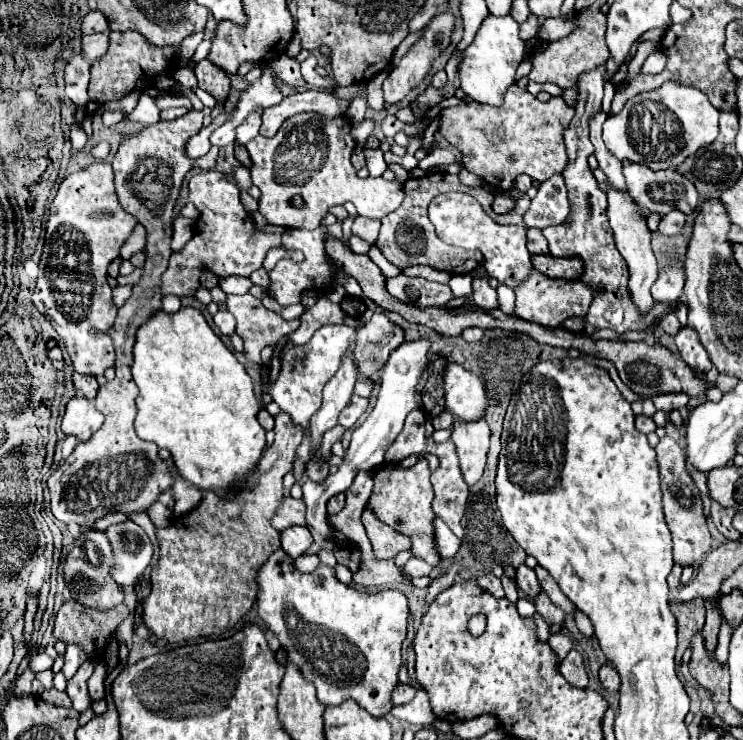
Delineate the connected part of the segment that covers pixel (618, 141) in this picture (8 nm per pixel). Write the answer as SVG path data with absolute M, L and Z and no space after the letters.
M666 82L658 90L630 98L618 114L608 116L604 122L604 142L620 162L626 158L636 164L646 164L652 170L678 168L698 148L716 140L718 116L720 112L700 90Z

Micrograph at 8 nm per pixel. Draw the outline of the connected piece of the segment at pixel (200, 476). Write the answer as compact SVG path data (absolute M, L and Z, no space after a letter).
M190 306L176 314L160 310L140 326L132 376L140 390L136 434L166 448L180 476L196 488L212 490L222 500L238 494L258 466L266 430L256 420L260 404L252 390L252 378L212 332L202 312Z

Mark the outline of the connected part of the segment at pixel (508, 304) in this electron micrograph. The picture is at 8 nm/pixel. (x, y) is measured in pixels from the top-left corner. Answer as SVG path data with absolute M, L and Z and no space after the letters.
M499 284L496 288L496 292L499 301L499 309L507 315L513 315L515 308L515 293L513 289L506 285Z

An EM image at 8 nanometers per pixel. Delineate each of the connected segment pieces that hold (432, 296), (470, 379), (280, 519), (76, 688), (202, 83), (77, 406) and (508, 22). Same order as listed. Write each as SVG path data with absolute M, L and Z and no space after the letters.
M406 274L386 278L386 290L400 302L416 308L446 306L446 302L452 300L452 290L448 284L436 284L426 278L410 278Z
M448 362L444 374L444 390L446 406L458 420L476 422L484 418L488 398L482 380L474 372L464 370L456 362Z
M286 496L276 518L272 518L272 524L276 526L276 530L284 530L290 526L304 526L304 502Z
M88 658L80 670L76 672L76 676L72 680L68 680L68 696L72 700L72 706L80 712L88 710L92 706L92 698L88 694L88 678L92 676L92 666L96 666L96 660Z
M200 60L194 66L194 74L198 78L198 88L210 92L218 102L224 102L230 94L230 78L228 74L214 66L210 60Z
M74 396L68 406L66 414L62 418L62 432L72 434L78 440L86 442L100 426L104 424L104 416L96 410L92 400L86 400L84 396Z
M486 16L482 20L474 42L462 52L462 60L458 64L460 88L470 100L488 106L502 106L504 94L514 84L516 68L526 52L526 42L518 36L518 28L520 24L512 16L508 18Z

